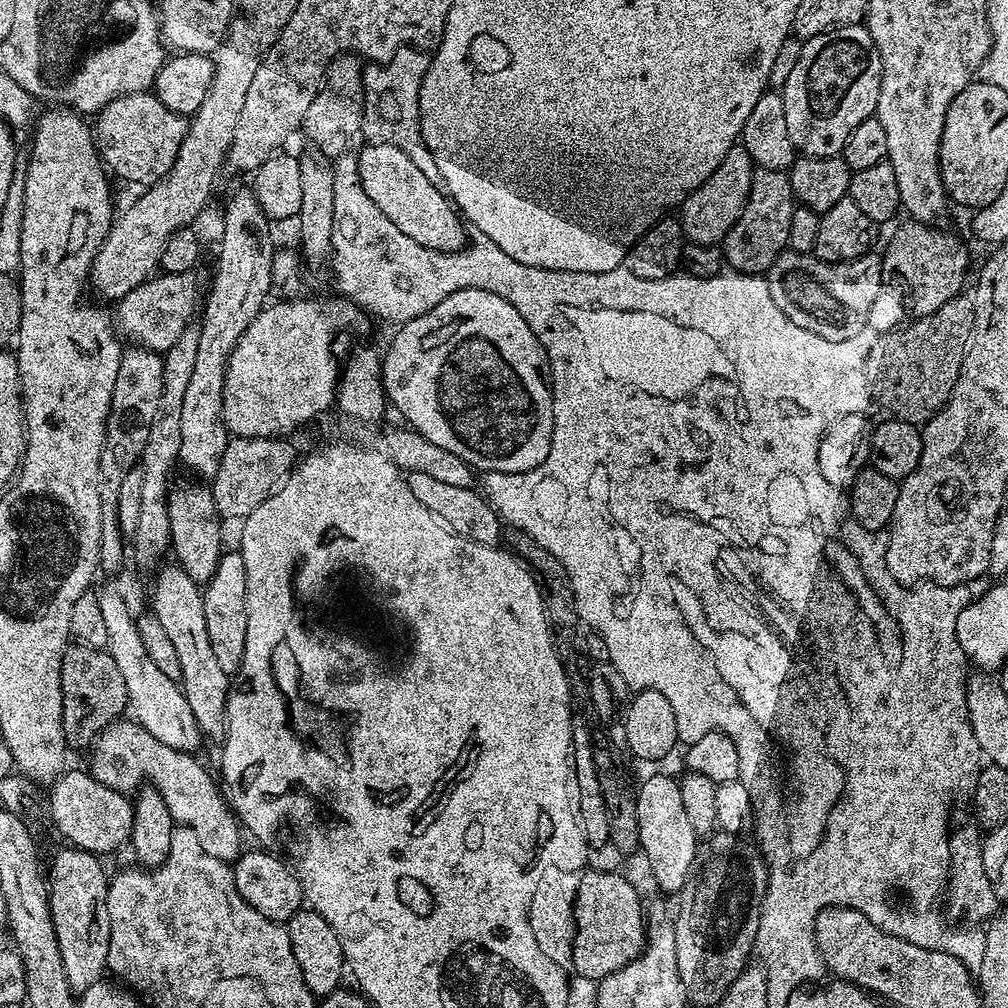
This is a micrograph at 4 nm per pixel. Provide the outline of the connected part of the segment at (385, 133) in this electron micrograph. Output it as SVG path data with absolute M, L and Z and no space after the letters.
M405 46L388 60L373 63L364 68L365 108L362 132L368 135L369 141L378 144L393 144L402 150L430 178L430 182L443 185L442 173L434 162L434 154L430 154L430 146L426 146L426 138L422 138L420 125L420 87L430 63L427 51Z

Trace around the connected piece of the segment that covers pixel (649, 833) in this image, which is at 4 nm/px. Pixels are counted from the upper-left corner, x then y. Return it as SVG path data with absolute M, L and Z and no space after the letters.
M648 776L635 789L638 814L638 838L642 852L648 855L648 868L656 879L658 887L666 892L678 894L684 888L688 875L692 869L692 863L696 857L698 837L694 826L690 826L690 817L686 814L686 805L682 803L682 790L679 779L672 776Z

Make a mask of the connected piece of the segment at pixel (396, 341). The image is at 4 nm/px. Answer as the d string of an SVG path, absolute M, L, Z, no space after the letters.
M463 288L450 294L450 298L442 298L442 302L438 302L438 306L426 310L426 314L399 325L395 332L396 337L393 338L388 353L385 351L382 356L384 390L387 399L390 401L391 407L393 404L409 420L405 421L415 431L422 433L430 442L434 442L434 446L442 446L442 450L450 450L450 454L458 454L458 458L462 458L470 467L481 473L534 470L534 466L541 464L546 458L546 454L550 454L552 427L548 425L548 415L552 413L552 386L548 371L548 355L538 342L534 330L530 330L526 318L522 318L522 314L518 314L518 310L514 310L514 306L510 306L510 302L506 302L506 298L498 298L498 294L494 294L490 290Z

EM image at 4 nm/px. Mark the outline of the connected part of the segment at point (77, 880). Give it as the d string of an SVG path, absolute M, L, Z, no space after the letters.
M64 846L64 849L52 860L52 865L47 865L46 879L48 881L48 905L50 914L54 922L54 934L58 938L58 950L62 954L62 970L64 971L66 982L73 993L79 994L85 992L91 984L98 982L105 975L108 967L108 951L110 950L110 914L108 913L108 886L110 883L109 873L104 873L104 868L100 865L101 857L91 852L84 852L81 848Z

